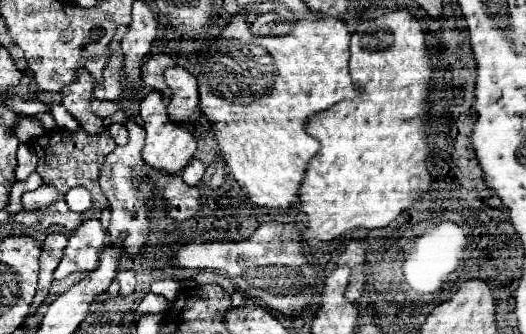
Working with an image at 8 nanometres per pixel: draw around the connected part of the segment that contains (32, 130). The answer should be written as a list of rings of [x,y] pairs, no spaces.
[[[30,116],[18,120],[16,136],[20,136],[20,142],[22,142],[22,144],[28,144],[32,138],[42,136],[42,134],[44,134],[44,128],[40,126],[40,122],[30,122]]]

